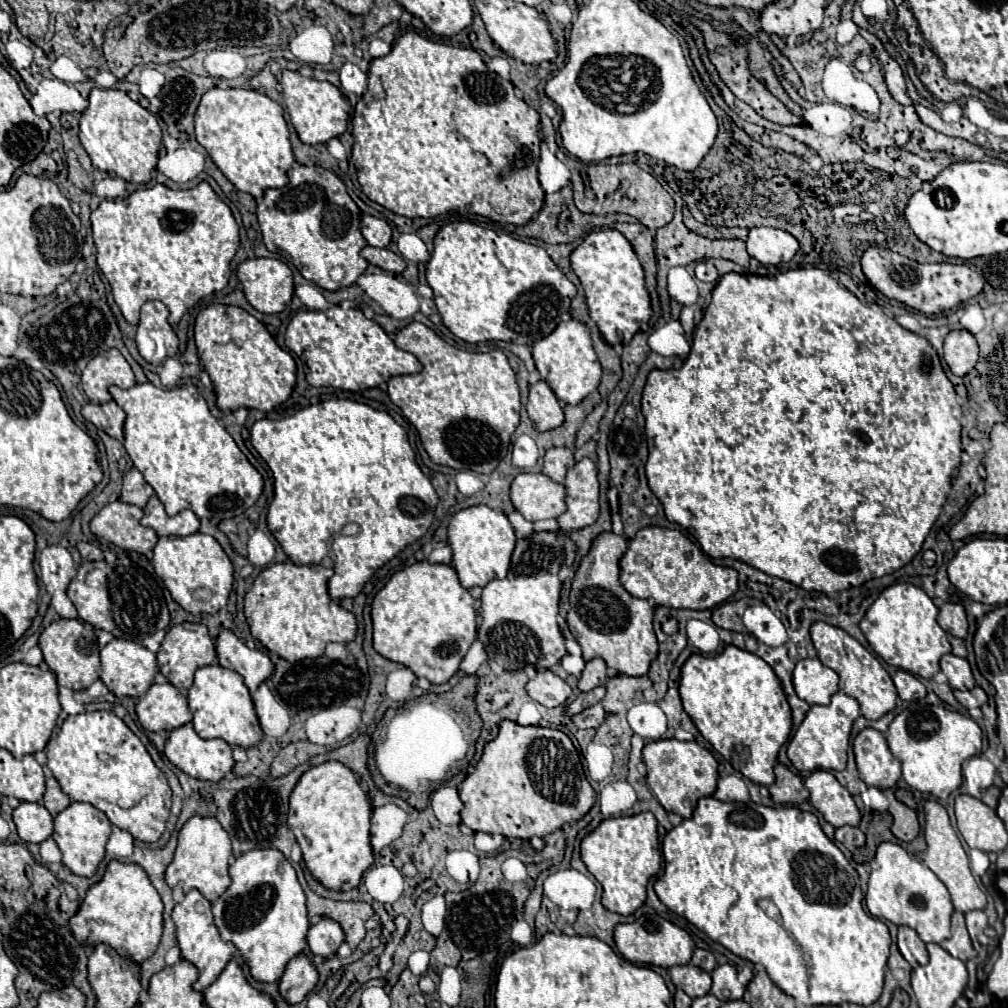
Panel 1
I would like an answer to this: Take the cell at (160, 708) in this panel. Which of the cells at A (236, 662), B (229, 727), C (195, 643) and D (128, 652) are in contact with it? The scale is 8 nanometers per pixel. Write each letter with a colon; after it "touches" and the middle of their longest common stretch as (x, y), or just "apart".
A: apart
B: touches (189, 707)
C: touches (175, 687)
D: touches (146, 691)

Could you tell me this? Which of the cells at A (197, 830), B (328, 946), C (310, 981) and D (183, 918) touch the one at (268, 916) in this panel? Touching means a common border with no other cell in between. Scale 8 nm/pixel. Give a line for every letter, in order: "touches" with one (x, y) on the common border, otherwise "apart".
A: touches (229, 884)
B: touches (305, 937)
C: touches (287, 963)
D: touches (218, 931)

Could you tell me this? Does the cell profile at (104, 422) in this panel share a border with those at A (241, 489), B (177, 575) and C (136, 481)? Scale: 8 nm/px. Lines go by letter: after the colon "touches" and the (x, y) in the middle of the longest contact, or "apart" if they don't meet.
A: touches (124, 419)
B: apart
C: apart

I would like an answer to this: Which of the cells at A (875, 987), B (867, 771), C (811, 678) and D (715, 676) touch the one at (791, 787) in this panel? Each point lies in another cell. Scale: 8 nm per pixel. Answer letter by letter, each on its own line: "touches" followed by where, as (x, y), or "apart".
A: touches (785, 804)
B: apart
C: apart
D: touches (774, 773)

